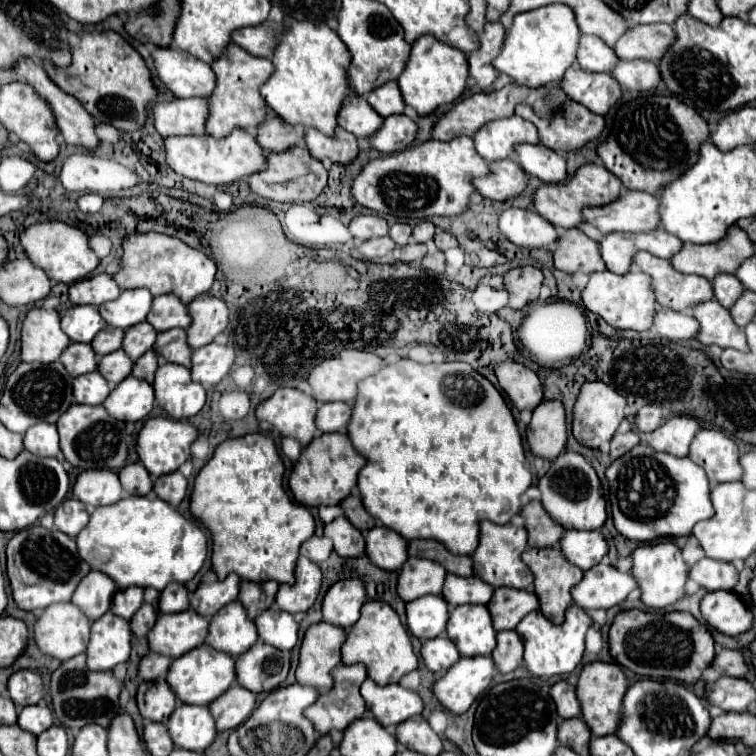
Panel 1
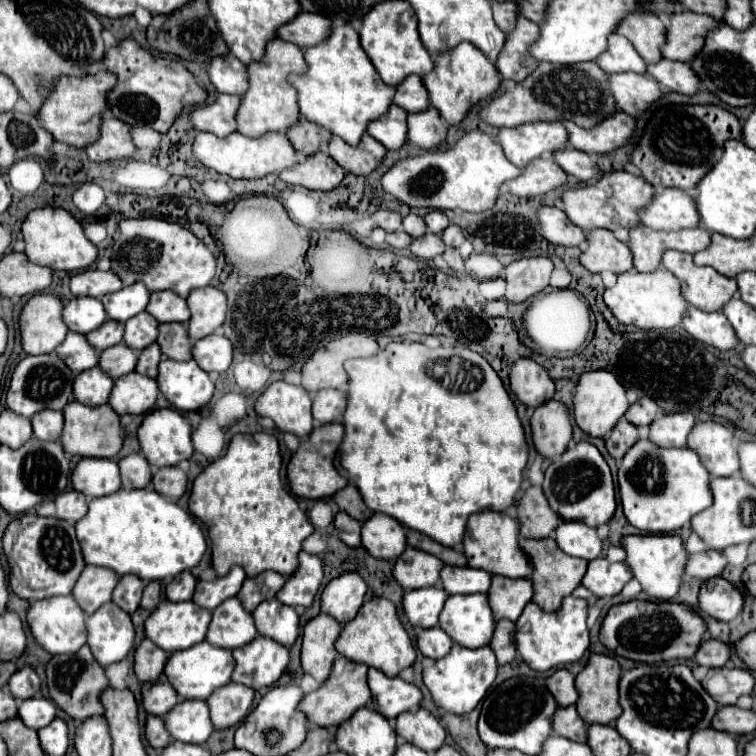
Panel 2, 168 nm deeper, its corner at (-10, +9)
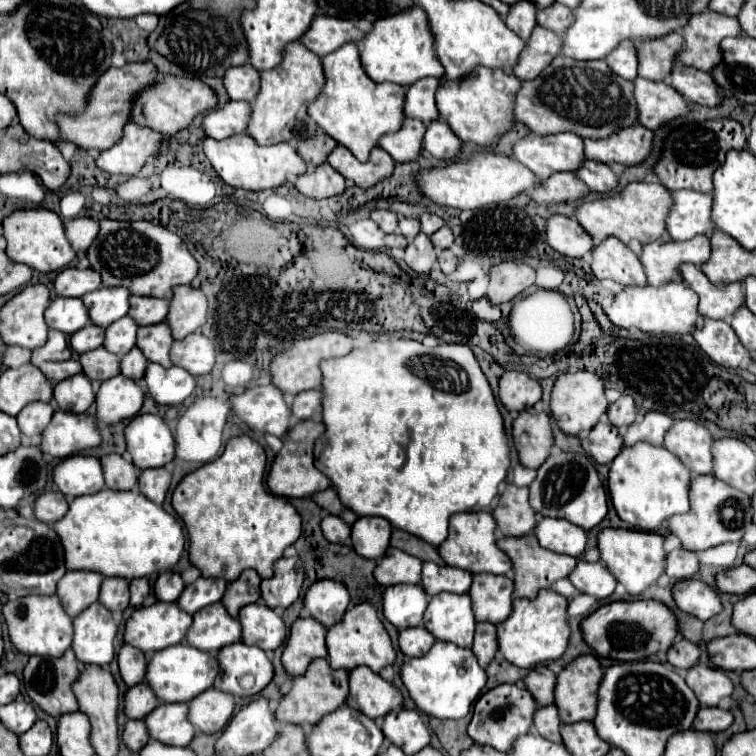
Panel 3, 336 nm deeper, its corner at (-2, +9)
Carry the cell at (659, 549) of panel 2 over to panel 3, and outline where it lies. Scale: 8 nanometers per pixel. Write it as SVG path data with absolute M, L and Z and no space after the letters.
M604 528L598 532L600 560L612 572L612 576L624 584L630 594L642 594L664 572L666 552L662 548L664 538L656 532L640 532L626 528Z

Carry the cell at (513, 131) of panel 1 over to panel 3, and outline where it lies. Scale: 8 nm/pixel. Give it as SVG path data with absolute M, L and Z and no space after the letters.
M572 132L554 136L528 136L514 144L514 156L540 180L554 172L576 172L584 162L584 140Z

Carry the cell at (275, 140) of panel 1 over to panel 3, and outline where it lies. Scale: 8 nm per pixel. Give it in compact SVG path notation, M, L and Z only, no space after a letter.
M320 132L316 138L308 138L308 140L302 140L298 142L298 154L306 160L306 164L310 168L316 168L320 166L322 162L326 162L326 158L330 156L330 152L336 148L336 140L330 138L328 134Z

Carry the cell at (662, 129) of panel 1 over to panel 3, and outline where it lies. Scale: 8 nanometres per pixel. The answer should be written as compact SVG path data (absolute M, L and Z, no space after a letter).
M710 120L710 122L672 122L656 130L656 148L660 148L660 160L656 164L656 176L668 190L696 190L712 192L712 174L724 162L728 150L744 150L746 134L736 120Z

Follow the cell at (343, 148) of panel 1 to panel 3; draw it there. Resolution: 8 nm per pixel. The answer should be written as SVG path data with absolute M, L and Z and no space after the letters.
M336 146L336 150L328 156L328 164L336 172L340 172L346 180L350 180L352 184L356 184L358 188L364 188L364 190L390 178L392 170L394 170L392 156L388 152L384 152L380 146L376 150L372 150L372 160L366 164L356 160L348 148Z

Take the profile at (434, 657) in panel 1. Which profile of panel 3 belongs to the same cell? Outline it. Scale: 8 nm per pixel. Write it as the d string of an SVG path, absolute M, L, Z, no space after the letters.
M424 626L406 628L406 630L400 630L398 634L398 646L404 656L424 656L434 642L436 638L432 638L432 634L424 630Z

